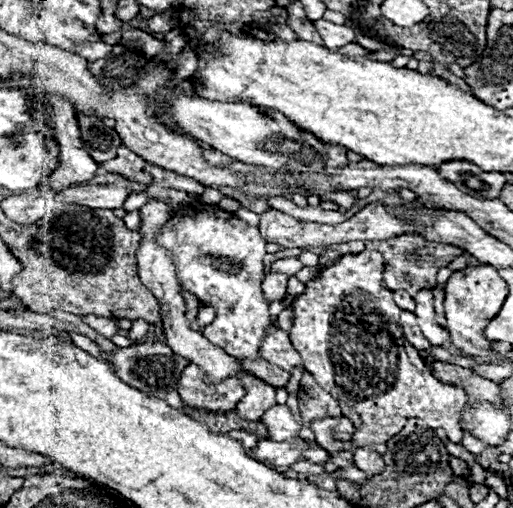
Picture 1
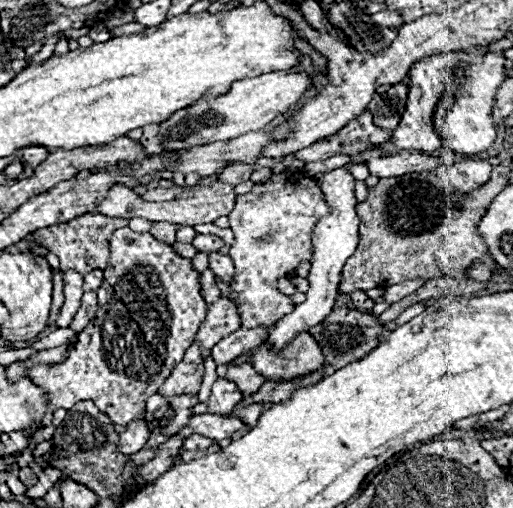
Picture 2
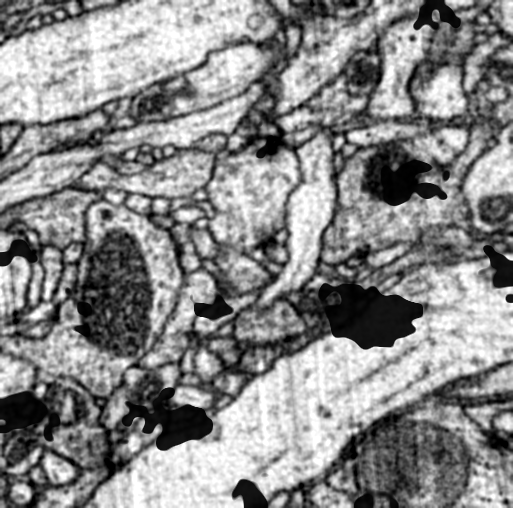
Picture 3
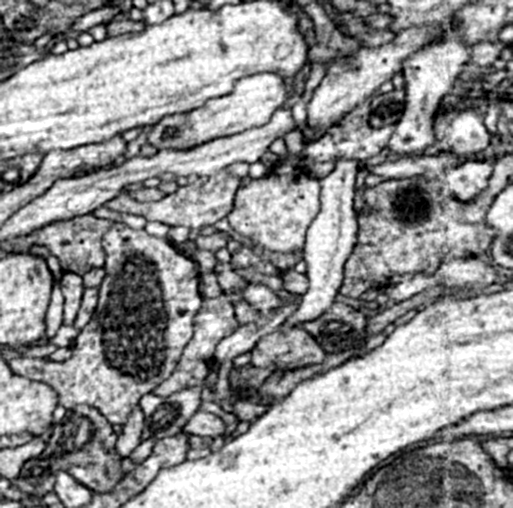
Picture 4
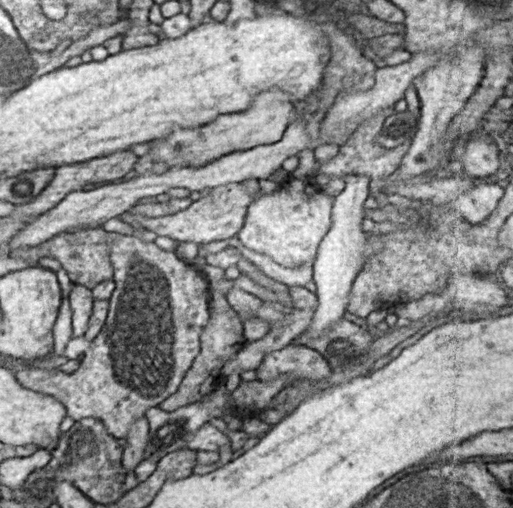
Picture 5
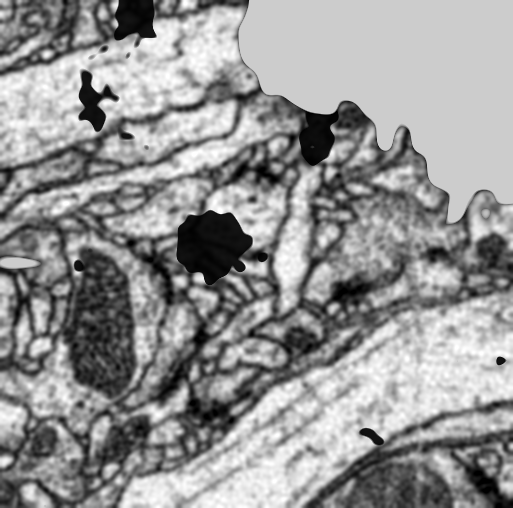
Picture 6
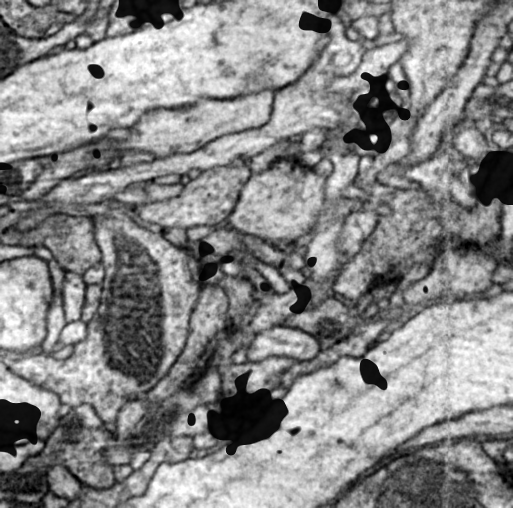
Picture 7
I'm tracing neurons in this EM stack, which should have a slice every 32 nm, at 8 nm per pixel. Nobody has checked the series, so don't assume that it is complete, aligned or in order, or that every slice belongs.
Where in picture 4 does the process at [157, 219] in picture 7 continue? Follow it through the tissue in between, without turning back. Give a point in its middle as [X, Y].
[201, 204]

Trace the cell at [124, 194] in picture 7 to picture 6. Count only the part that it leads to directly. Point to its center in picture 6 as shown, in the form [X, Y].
[98, 208]

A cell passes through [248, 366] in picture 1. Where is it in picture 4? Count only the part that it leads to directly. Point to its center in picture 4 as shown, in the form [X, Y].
[243, 340]

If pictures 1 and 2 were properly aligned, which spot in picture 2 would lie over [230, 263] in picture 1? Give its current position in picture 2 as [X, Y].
[264, 236]

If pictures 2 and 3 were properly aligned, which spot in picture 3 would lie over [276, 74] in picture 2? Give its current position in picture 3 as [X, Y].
[251, 44]

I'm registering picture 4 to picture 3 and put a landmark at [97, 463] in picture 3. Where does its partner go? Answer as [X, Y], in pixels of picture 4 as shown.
[113, 489]

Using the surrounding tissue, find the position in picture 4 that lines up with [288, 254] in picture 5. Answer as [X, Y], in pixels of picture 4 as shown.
[278, 237]

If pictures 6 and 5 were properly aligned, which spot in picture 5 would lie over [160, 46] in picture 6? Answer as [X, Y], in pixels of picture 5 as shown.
[212, 51]

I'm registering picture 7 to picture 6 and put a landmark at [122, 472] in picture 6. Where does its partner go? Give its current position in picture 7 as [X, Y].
[151, 460]

